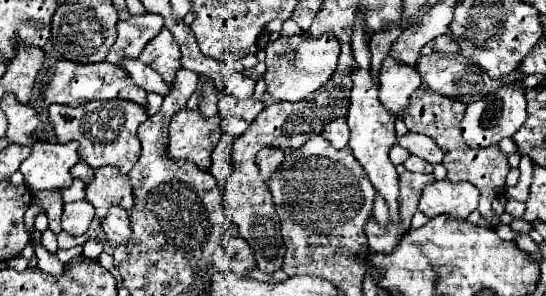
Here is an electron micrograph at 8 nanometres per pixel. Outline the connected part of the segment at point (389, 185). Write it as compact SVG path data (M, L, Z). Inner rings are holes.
M357 20L355 22L355 32L353 32L353 56L355 56L355 70L353 70L353 90L351 90L351 106L349 106L349 114L347 114L347 124L351 128L351 138L349 138L349 148L353 152L353 156L357 158L357 162L365 168L371 184L375 186L375 190L385 198L387 206L389 206L389 216L393 224L401 224L401 216L399 216L399 174L393 166L393 162L389 160L389 150L395 144L395 114L387 112L383 108L383 104L379 102L377 96L377 84L371 80L369 74L369 36L365 36L365 28L361 28L363 22Z

